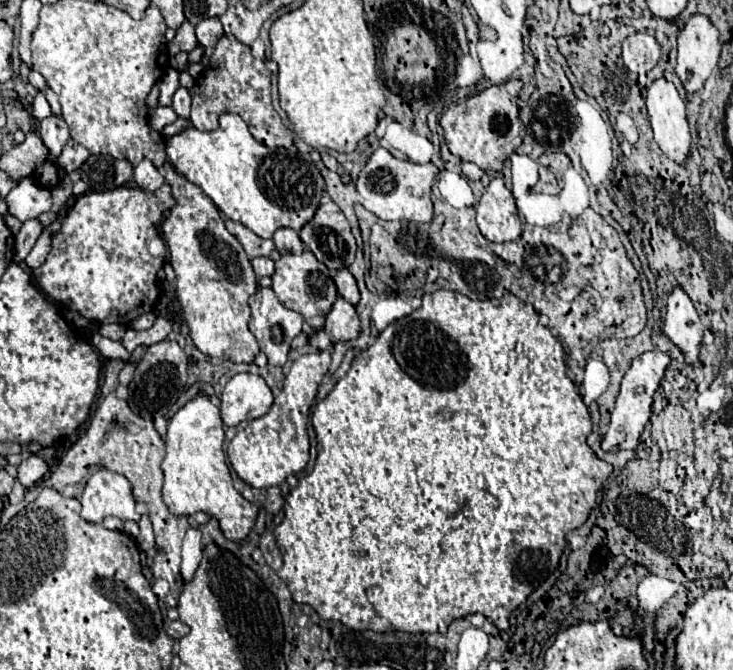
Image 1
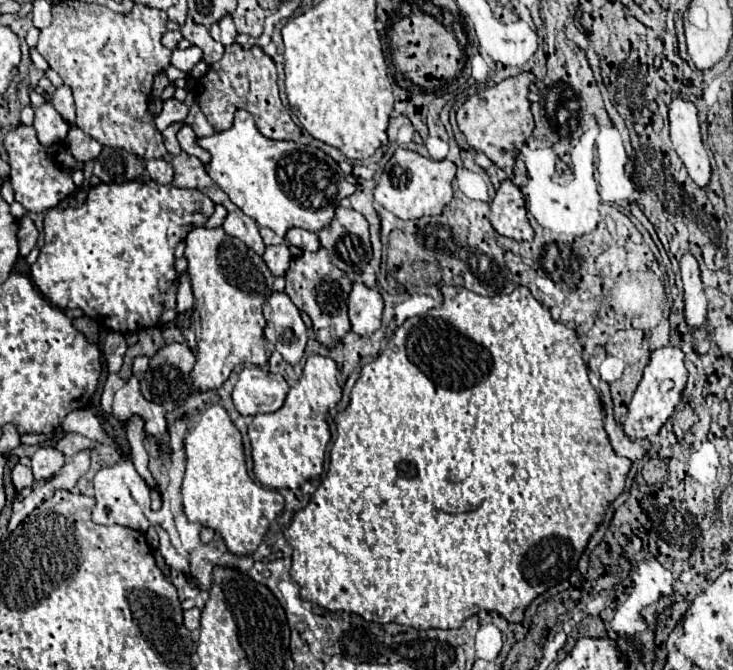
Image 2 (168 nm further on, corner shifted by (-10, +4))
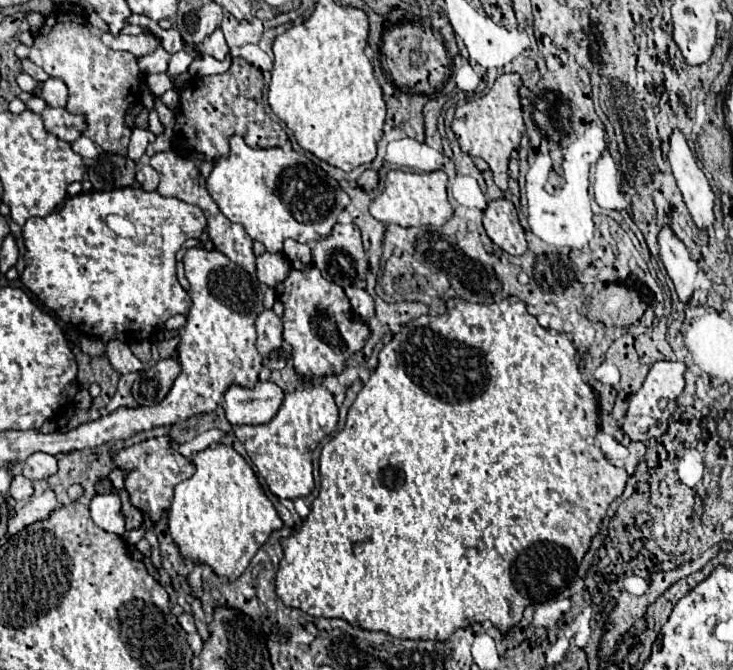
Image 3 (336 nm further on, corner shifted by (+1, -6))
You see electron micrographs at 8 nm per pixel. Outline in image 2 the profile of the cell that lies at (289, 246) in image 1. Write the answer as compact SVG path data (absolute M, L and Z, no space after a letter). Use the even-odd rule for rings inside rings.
M289 229L287 241L289 241L289 245L295 245L295 247L305 249L305 251L315 251L321 247L317 235L311 231L305 231L305 229Z

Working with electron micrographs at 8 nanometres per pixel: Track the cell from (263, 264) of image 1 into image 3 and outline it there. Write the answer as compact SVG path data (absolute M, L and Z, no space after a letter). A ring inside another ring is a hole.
M264 253L258 257L258 279L268 287L276 287L286 279L292 265L284 253Z

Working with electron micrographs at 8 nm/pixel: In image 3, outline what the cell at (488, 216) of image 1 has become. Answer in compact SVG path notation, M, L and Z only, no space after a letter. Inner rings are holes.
M496 199L488 203L484 211L484 229L488 237L506 253L512 253L512 255L526 253L524 229L520 227L518 213L512 201Z

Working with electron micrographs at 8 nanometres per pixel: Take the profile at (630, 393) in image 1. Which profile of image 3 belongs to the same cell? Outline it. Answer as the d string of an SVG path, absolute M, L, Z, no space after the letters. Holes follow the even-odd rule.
M658 361L652 365L644 385L640 391L630 399L630 407L626 413L626 421L622 425L624 433L632 441L642 441L648 443L652 437L660 437L668 429L668 419L676 409L676 397L684 389L684 371L686 365L680 361Z

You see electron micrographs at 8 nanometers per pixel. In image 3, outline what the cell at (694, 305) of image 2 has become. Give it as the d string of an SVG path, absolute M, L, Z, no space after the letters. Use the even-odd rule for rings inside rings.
M664 225L658 233L658 247L660 247L660 259L674 281L676 293L680 301L688 301L694 293L694 279L698 273L696 263L690 259L686 245L674 235L674 231Z

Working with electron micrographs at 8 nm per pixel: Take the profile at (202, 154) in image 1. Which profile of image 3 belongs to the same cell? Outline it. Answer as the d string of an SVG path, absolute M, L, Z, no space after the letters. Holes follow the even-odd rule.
M238 135L230 139L230 149L230 157L214 163L214 171L206 179L206 189L220 211L230 221L240 223L254 241L266 247L266 251L280 253L288 237L310 243L332 233L338 215L350 203L350 197L336 179L326 175L326 171L314 165L304 153L286 153L280 147L252 149Z

